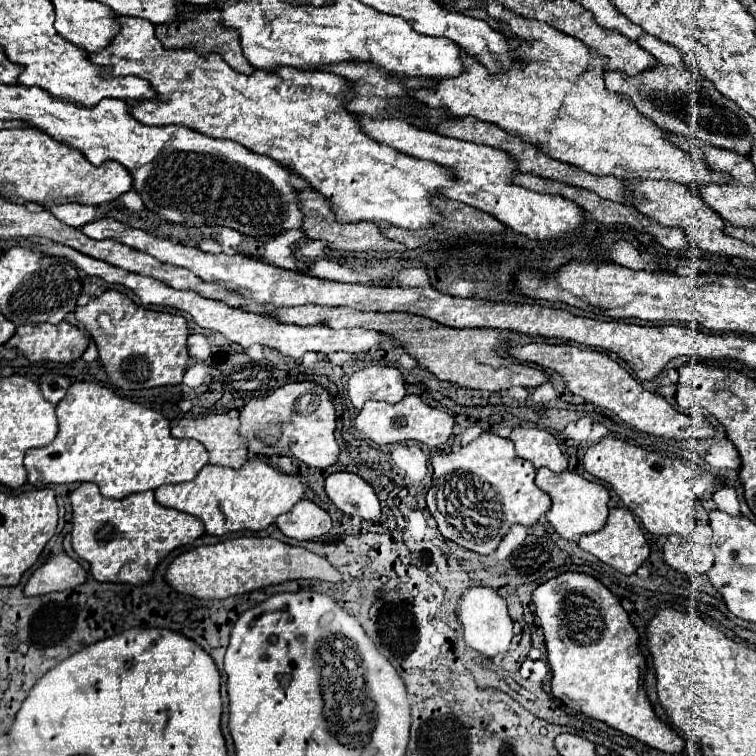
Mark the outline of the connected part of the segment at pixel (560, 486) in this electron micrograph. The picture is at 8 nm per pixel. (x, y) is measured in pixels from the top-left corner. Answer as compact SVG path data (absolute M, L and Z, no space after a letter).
M546 467L536 471L536 485L552 497L552 507L546 513L546 519L560 537L578 539L580 535L600 531L606 525L608 501L610 501L610 493L606 491L606 487L592 483L592 481L580 477L578 473L572 473L572 471L552 473Z

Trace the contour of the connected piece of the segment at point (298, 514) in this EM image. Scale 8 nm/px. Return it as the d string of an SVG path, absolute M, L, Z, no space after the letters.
M302 499L288 513L282 513L276 525L286 537L296 541L312 541L332 529L332 519L314 501Z

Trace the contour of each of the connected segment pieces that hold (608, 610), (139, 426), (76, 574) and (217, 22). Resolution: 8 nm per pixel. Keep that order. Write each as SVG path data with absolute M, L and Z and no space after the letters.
M566 571L558 577L538 585L532 591L532 603L536 605L536 621L544 631L546 649L548 649L548 663L552 669L552 693L568 707L582 711L584 715L604 721L606 725L636 737L638 741L666 751L666 753L680 753L684 749L684 739L674 733L666 723L662 723L648 697L646 691L642 691L640 675L646 667L644 657L638 649L638 633L634 631L628 613L622 609L618 597L612 595L610 589L606 589L598 579L592 575L580 573L580 571Z
M74 383L68 387L64 399L56 405L58 415L58 433L56 439L46 447L36 447L26 451L24 467L28 471L28 483L36 489L54 483L96 483L104 497L124 499L132 493L158 489L164 483L182 483L192 481L198 471L208 463L206 449L194 439L176 439L170 435L170 423L152 409L142 407L130 399L118 397L112 389L100 387L100 383Z
M66 553L50 557L42 567L38 567L28 583L24 585L26 595L44 595L52 591L64 591L86 581L86 571Z
M210 9L206 13L202 13L200 17L196 19L180 19L178 23L172 23L172 25L162 25L162 27L156 27L156 35L158 39L162 41L164 47L168 49L180 49L180 47L194 47L202 53L208 53L208 51L216 51L222 55L222 59L238 73L244 73L244 75L250 75L254 73L254 67L246 61L246 57L242 55L242 49L240 49L240 37L238 37L238 31L232 29L232 27L224 27L222 19L220 19L220 11L218 9Z

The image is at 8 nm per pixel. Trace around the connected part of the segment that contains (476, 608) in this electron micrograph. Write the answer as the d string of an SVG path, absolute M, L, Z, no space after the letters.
M470 587L462 593L458 601L458 621L464 629L464 641L470 649L482 653L484 657L494 657L500 651L506 651L510 647L510 641L514 637L512 633L512 619L508 617L506 611L506 601L490 587Z

